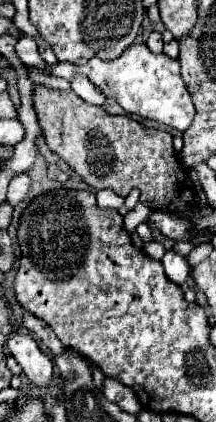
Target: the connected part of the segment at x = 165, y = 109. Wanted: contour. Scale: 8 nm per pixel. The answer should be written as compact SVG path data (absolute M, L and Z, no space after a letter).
M22 37L16 43L16 53L18 57L28 65L28 67L38 67L44 69L56 77L64 77L64 79L72 79L76 73L82 73L86 77L90 77L90 81L102 89L102 93L106 97L112 97L114 101L118 101L118 105L126 111L126 113L136 113L140 117L158 121L162 125L168 125L172 129L178 131L186 131L194 119L194 105L190 99L190 93L180 77L180 61L172 59L164 53L154 55L144 43L134 43L130 45L118 59L112 61L104 61L100 57L92 57L88 63L84 63L82 67L76 67L72 63L58 63L58 65L46 65L36 47L34 41L30 37Z

